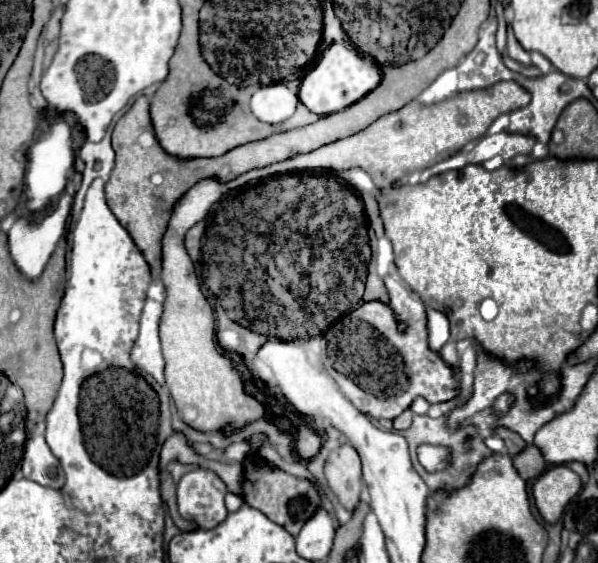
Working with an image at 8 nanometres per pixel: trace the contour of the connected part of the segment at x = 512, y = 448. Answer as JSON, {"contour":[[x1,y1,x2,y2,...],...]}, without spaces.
{"contour":[[497,426,497,428,493,430,493,434,497,434,499,438,503,438,503,440,505,440,505,444,507,444,507,448,509,448,509,452,511,452,511,454,517,454,517,452,521,452,521,450,525,448,523,438,521,438,517,432,509,430,509,428]]}

